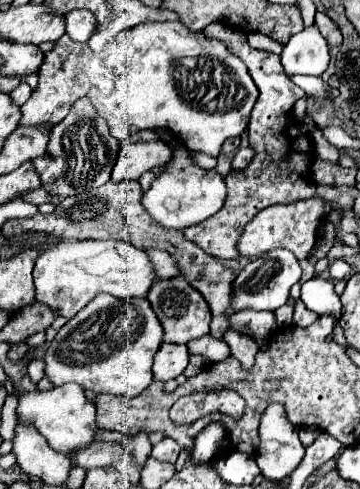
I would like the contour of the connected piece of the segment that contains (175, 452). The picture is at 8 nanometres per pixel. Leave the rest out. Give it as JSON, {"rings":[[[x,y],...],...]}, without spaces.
{"rings":[[[165,436],[161,442],[157,442],[157,444],[153,446],[151,456],[157,458],[157,460],[169,460],[169,462],[175,462],[177,456],[179,456],[179,444],[177,444],[173,438]]]}

